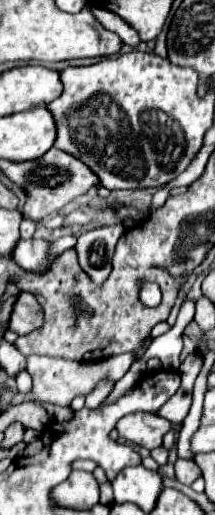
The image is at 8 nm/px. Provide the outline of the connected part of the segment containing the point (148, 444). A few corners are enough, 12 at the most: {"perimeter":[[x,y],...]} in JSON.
{"perimeter":[[136,412],[116,424],[128,442],[154,450],[170,430],[158,414]]}

